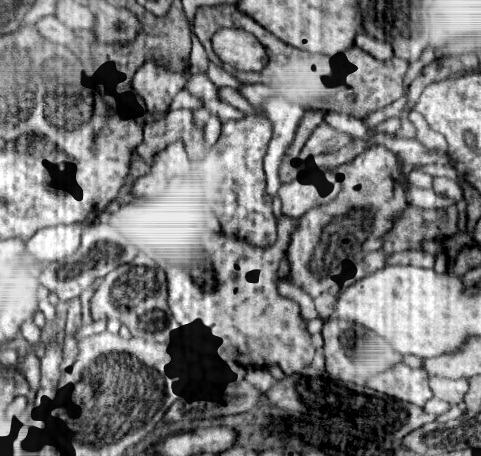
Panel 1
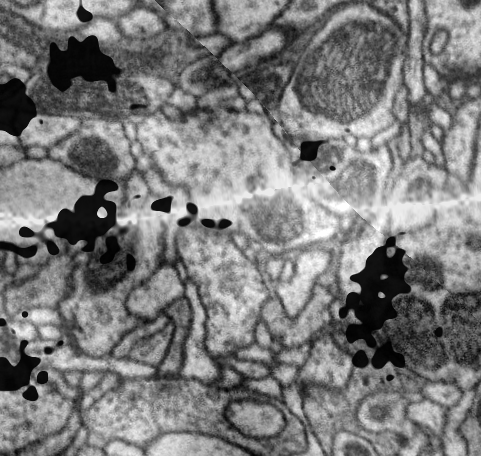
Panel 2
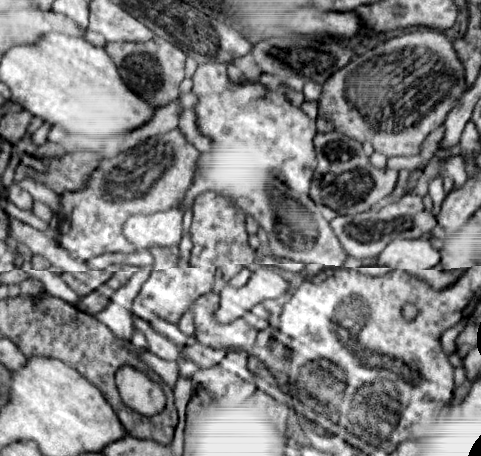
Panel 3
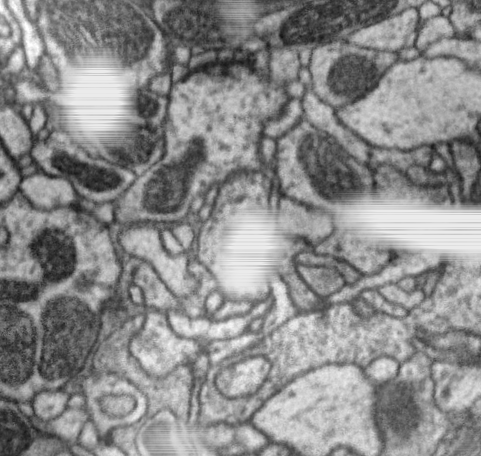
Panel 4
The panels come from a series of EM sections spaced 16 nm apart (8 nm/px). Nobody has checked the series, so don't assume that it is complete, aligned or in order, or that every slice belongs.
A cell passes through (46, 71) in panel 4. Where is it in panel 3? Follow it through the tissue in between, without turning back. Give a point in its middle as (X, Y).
(429, 146)

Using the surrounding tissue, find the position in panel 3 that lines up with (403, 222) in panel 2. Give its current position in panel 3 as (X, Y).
(394, 260)

